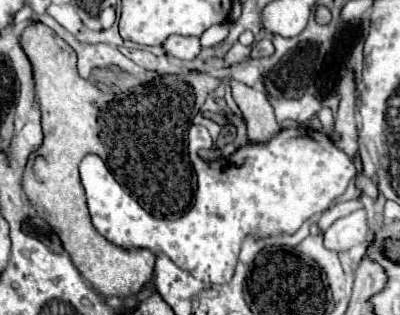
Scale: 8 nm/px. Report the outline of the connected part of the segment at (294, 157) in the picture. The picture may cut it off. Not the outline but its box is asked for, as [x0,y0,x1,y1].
[80,125,358,283]

